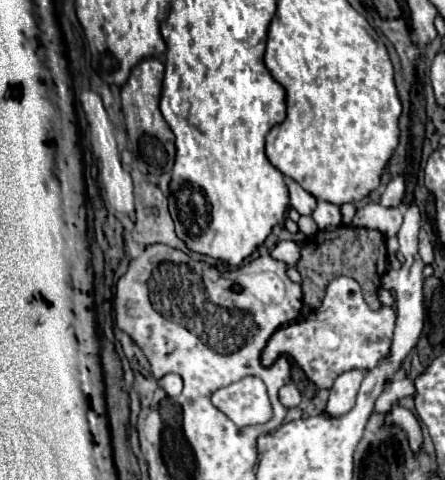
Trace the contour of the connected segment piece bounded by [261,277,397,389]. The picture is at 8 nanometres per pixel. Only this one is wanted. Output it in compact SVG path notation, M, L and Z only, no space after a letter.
M335 277L325 293L325 299L321 303L321 307L313 313L309 313L305 319L289 323L281 329L277 329L267 347L263 349L261 355L261 363L265 367L273 364L273 361L279 355L289 355L298 367L305 371L305 375L317 385L317 389L331 389L331 385L335 383L335 379L351 369L361 369L361 371L369 371L369 367L377 367L377 363L381 361L381 355L389 355L389 343L393 339L395 321L397 315L391 307L381 307L379 311L371 311L367 307L367 303L363 301L362 289L351 277Z

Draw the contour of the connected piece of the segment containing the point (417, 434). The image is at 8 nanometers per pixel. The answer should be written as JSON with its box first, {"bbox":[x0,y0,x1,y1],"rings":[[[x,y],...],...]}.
{"bbox":[385,403,423,455],"rings":[[[393,403],[391,411],[387,415],[389,415],[389,419],[385,419],[385,423],[393,423],[393,427],[401,427],[401,431],[405,431],[405,435],[407,435],[413,455],[417,455],[421,451],[423,433],[421,433],[421,425],[415,419],[415,415],[399,403]]]}

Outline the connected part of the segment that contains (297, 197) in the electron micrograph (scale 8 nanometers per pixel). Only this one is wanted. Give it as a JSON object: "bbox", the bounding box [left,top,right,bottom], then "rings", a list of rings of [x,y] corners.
{"bbox":[285,177,315,215],"rings":[[[285,177],[285,183],[289,187],[289,199],[291,199],[291,207],[297,209],[301,215],[311,215],[315,209],[315,197],[311,193],[307,193],[297,181]]]}

